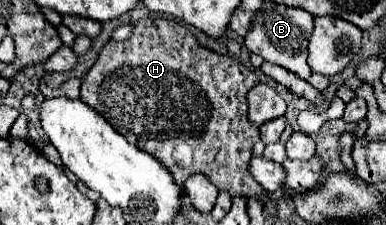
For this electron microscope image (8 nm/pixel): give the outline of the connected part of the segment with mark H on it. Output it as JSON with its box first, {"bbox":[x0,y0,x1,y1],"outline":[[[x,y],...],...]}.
{"bbox":[80,16,274,208],"outline":[[[162,16],[136,22],[130,38],[124,42],[104,44],[96,64],[82,80],[80,100],[100,112],[128,142],[160,160],[180,188],[188,176],[204,174],[218,190],[228,192],[232,198],[258,198],[266,208],[272,208],[274,202],[248,172],[248,160],[252,158],[252,146],[258,142],[260,130],[248,120],[246,94],[258,82],[260,78],[254,70],[244,68],[232,56],[222,56],[202,48],[184,24]]]}

